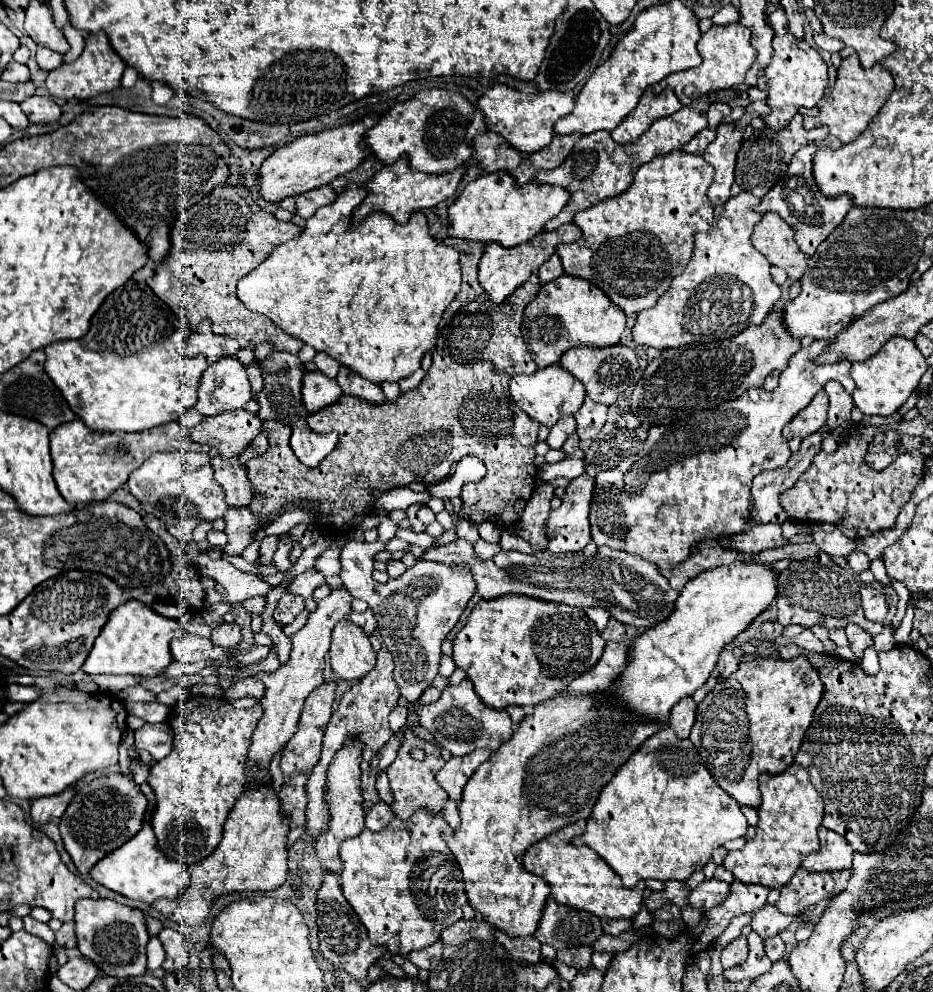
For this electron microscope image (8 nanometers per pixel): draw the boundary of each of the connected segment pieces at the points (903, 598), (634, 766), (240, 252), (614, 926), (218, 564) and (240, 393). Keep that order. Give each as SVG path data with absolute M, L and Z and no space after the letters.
M891 577L889 578L891 582L891 587L894 588L899 597L897 614L895 615L891 623L893 631L897 631L897 629L899 629L899 625L901 625L903 617L905 616L907 603L911 598L909 590L903 583L898 582L897 580Z
M665 725L661 731L651 735L603 787L591 817L587 819L585 833L575 837L573 845L591 847L623 879L625 887L635 887L643 879L685 881L695 871L705 867L713 849L731 839L743 837L745 833L747 819L741 813L741 805L715 783L711 773L699 761L699 753L691 741L677 739L675 733Z
M217 185L175 219L171 227L171 251L155 267L155 275L147 285L177 315L189 319L191 329L203 319L209 319L213 333L233 337L241 347L271 341L277 351L297 353L303 345L297 337L273 325L269 317L249 311L239 301L237 281L263 263L275 245L295 239L299 233L301 229L295 223L279 221L275 215L261 209L245 185Z
M605 919L603 929L609 935L619 935L619 933L631 929L631 919Z
M201 553L197 559L197 565L199 565L201 575L213 577L225 589L225 595L214 589L206 591L207 601L211 605L219 603L223 599L227 599L231 605L235 605L235 603L249 599L249 597L255 597L255 595L265 597L267 593L271 593L275 589L273 585L261 581L257 575L235 569L225 557L213 561L207 553Z
M215 363L213 369L211 367L207 369L207 377L211 377L211 373L213 373L213 379L203 383L203 375L201 375L201 383L199 383L199 401L197 401L195 409L201 415L215 415L225 409L239 409L253 397L249 375L241 363L235 363L235 365L227 365L227 363L217 365Z

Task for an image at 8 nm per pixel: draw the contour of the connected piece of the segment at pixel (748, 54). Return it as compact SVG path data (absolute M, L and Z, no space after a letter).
M741 23L713 25L699 39L699 53L703 57L703 63L699 67L687 69L687 71L677 71L677 73L671 73L671 75L663 77L663 81L653 85L653 91L663 91L665 87L671 87L675 91L677 99L683 105L689 105L699 95L729 89L729 87L735 87L735 85L743 83L747 69L755 63L755 57L757 57L757 51L751 45L751 29L743 27Z

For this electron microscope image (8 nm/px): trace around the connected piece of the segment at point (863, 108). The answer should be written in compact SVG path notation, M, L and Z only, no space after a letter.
M857 55L843 59L841 67L837 69L837 81L833 85L833 93L819 107L819 115L816 117L819 118L820 126L827 125L829 133L841 139L843 143L855 141L867 129L871 117L875 117L875 111L881 109L891 89L893 89L893 77L891 71L887 71L883 65L877 63L871 69L863 69Z

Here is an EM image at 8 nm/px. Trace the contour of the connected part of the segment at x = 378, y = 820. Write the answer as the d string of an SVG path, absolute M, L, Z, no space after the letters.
M379 803L379 805L373 805L367 815L365 815L365 827L371 829L371 831L381 831L383 827L389 825L389 821L393 819L395 815L391 813L389 805L387 803Z

